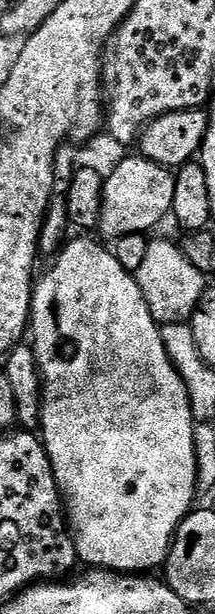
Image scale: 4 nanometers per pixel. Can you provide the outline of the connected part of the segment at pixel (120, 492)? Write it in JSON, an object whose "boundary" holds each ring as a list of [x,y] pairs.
{"boundary":[[[80,236],[72,243],[69,241],[60,247],[59,253],[47,264],[48,271],[35,279],[32,288],[32,314],[30,317],[30,345],[36,354],[36,363],[40,365],[42,397],[40,399],[40,429],[44,451],[52,465],[56,477],[56,486],[66,515],[66,525],[72,535],[77,559],[85,562],[85,567],[97,570],[110,570],[117,574],[140,576],[152,572],[155,566],[165,565],[169,547],[173,543],[180,522],[193,509],[196,498],[196,426],[190,408],[190,396],[182,376],[174,368],[166,345],[160,335],[161,323],[150,312],[146,300],[136,282],[135,273],[127,271],[119,263],[108,246],[99,246],[91,242],[91,237]]]}

